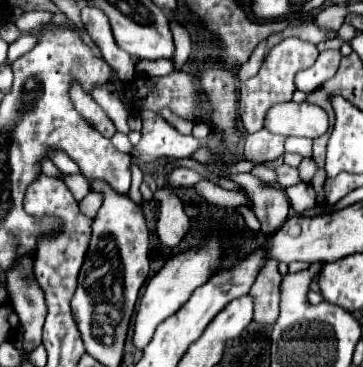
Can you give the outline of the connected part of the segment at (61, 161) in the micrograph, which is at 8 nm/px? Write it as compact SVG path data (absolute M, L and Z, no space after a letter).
M49 152L47 156L49 156L49 160L51 160L61 172L65 172L65 174L79 174L77 164L75 164L65 152Z

